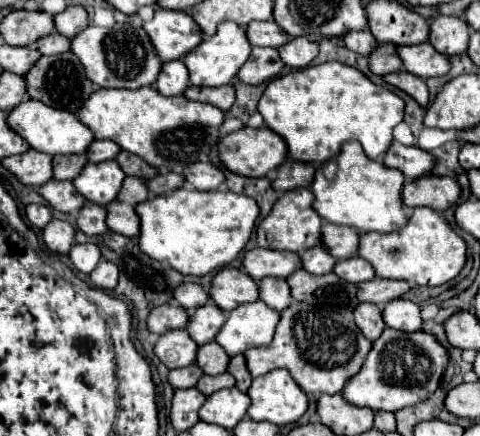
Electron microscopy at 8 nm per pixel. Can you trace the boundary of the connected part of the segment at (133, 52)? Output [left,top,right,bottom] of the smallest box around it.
[71,23,161,89]

